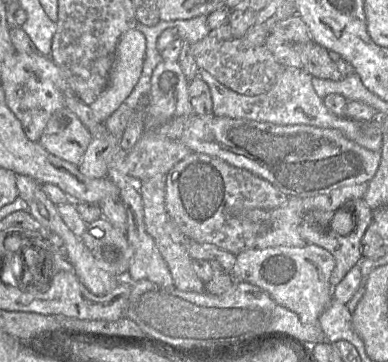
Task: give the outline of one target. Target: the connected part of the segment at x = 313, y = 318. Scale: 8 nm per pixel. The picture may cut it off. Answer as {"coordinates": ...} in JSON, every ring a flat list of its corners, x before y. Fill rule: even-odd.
{"coordinates":[[314,244,303,247,253,247,236,255,232,275,236,281,249,282,266,291,278,304,296,313,306,325,318,325,322,312,333,300,330,277,335,258,326,249]]}

